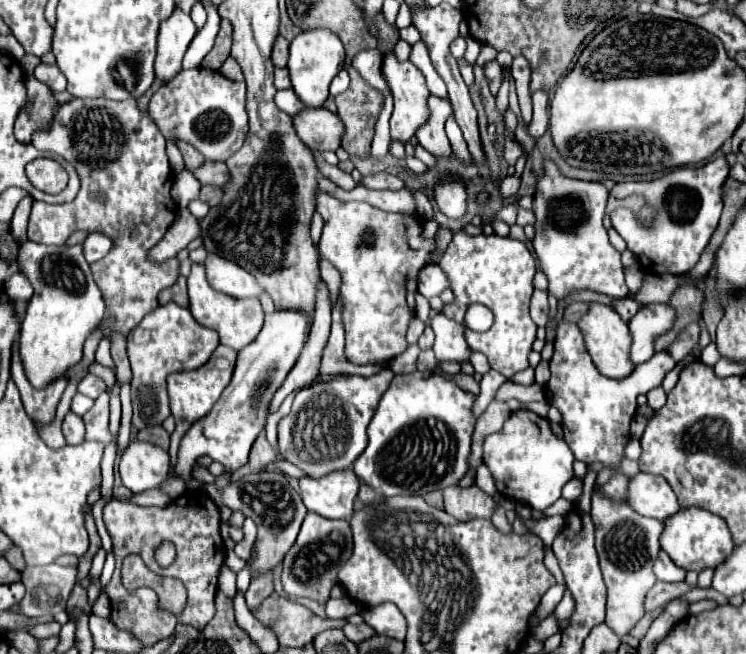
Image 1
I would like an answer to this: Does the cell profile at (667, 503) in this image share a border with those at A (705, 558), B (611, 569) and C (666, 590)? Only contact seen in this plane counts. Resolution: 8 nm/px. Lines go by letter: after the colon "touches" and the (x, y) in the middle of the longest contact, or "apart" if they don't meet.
A: touches (671, 515)
B: touches (643, 515)
C: apart

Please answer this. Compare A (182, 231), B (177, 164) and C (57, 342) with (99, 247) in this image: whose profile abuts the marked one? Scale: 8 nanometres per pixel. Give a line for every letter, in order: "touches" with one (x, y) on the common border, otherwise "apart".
A: apart
B: apart
C: touches (83, 255)

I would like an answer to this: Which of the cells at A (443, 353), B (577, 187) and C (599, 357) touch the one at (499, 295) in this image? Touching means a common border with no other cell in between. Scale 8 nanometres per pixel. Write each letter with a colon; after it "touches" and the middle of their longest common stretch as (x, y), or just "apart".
A: touches (451, 319)
B: touches (535, 255)
C: apart

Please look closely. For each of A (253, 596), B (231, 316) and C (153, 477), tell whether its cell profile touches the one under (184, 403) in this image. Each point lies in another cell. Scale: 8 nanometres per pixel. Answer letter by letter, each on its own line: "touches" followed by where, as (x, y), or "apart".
A: apart
B: touches (229, 346)
C: touches (169, 461)

